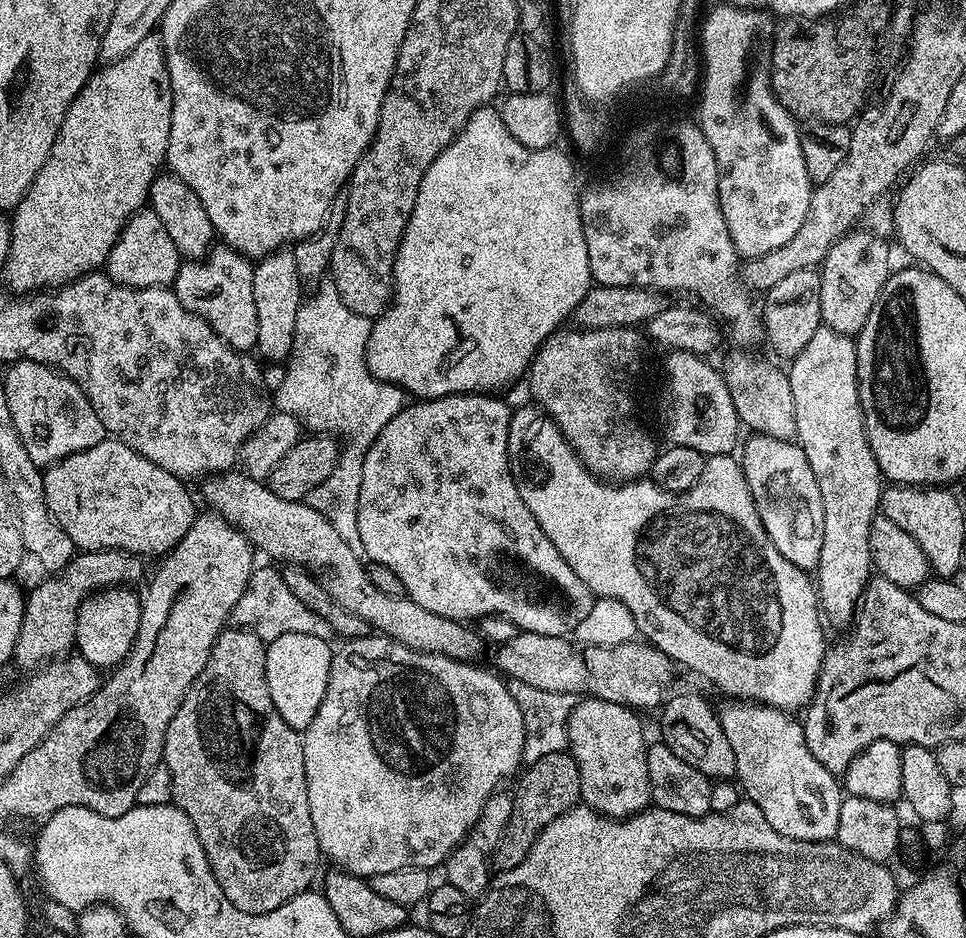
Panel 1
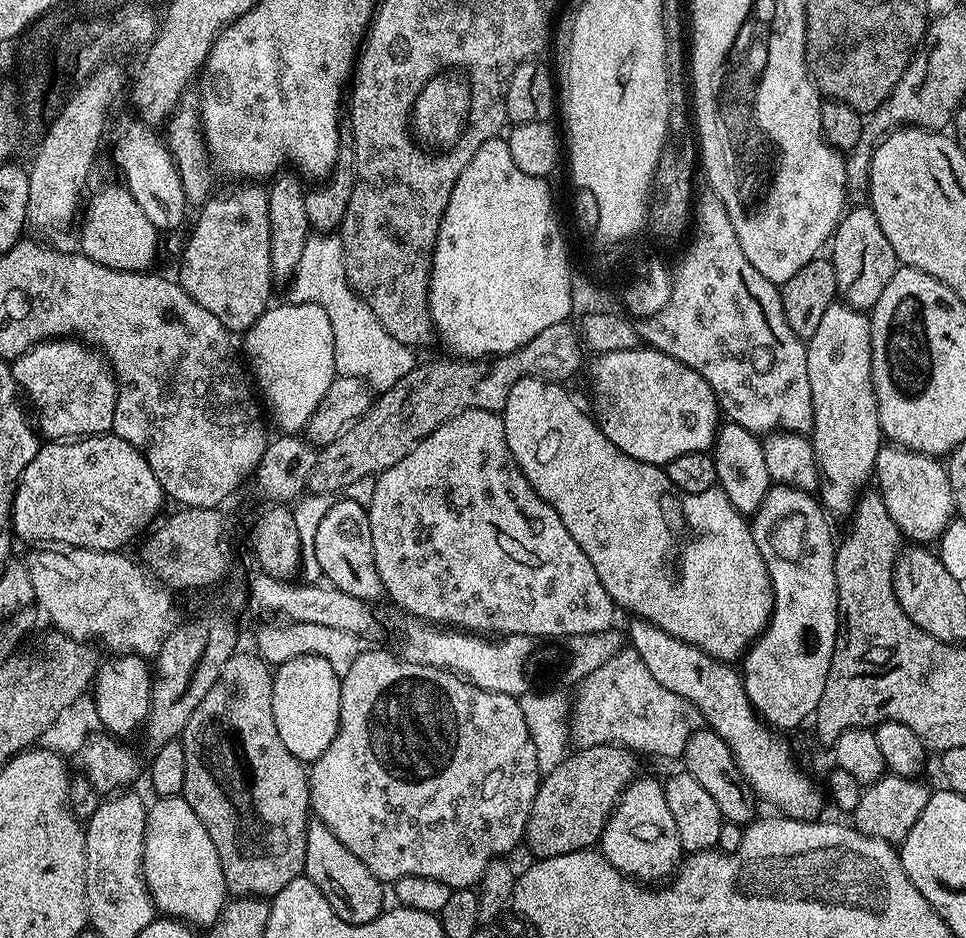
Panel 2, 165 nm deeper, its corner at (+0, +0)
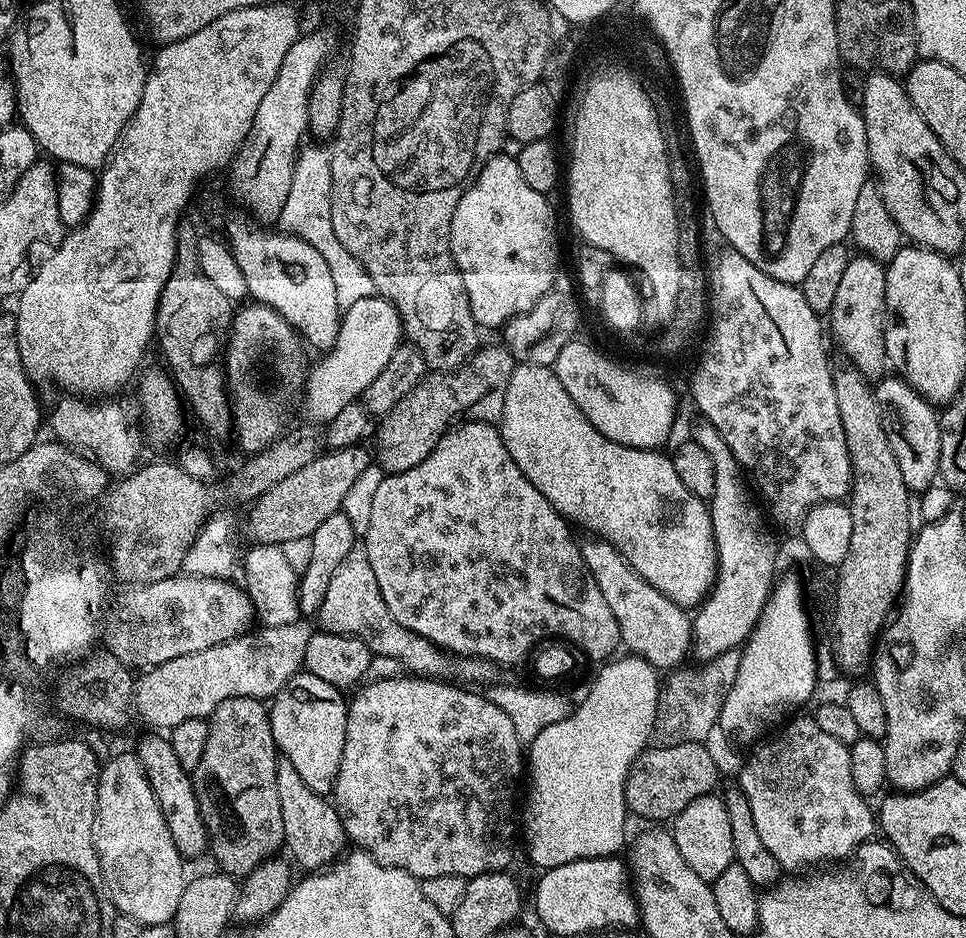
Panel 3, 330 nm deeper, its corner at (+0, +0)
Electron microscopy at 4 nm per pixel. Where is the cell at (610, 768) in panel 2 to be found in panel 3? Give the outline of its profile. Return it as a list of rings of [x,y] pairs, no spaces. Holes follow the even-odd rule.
[[[674,742],[668,746],[650,746],[631,763],[624,784],[624,803],[627,811],[642,816],[648,822],[675,819],[695,797],[709,795],[720,773],[703,743]]]

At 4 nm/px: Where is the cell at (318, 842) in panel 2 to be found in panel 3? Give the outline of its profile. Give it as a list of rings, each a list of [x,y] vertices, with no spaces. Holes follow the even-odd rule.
[[[283,758],[276,762],[276,785],[282,810],[284,843],[287,851],[292,851],[291,859],[296,859],[302,867],[308,868],[304,870],[324,870],[333,862],[339,861],[345,851],[346,837],[340,821],[341,813],[335,803],[310,790],[310,786],[302,782],[298,770],[294,770],[294,766],[290,766],[290,762]]]

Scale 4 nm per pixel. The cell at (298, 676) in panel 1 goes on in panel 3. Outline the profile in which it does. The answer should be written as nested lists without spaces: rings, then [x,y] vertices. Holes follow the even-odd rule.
[[[303,670],[294,676],[289,676],[284,681],[282,690],[276,693],[270,704],[270,715],[272,718],[272,733],[279,755],[298,770],[302,782],[310,786],[319,796],[327,797],[333,791],[338,766],[342,762],[342,750],[346,746],[346,722],[348,721],[348,704],[345,693],[339,688],[330,686],[322,678]]]

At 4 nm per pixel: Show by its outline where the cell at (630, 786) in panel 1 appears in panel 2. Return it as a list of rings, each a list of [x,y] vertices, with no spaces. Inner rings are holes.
[[[640,778],[629,784],[602,830],[598,848],[623,876],[637,882],[652,882],[648,880],[660,880],[675,873],[682,849],[678,826],[674,826],[674,814],[666,806],[664,785],[659,779]]]

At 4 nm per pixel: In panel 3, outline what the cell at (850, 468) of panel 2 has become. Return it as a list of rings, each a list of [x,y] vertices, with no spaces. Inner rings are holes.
[[[863,255],[849,259],[846,274],[834,297],[834,306],[830,313],[830,340],[840,347],[840,352],[853,364],[855,371],[865,381],[876,382],[885,375],[886,357],[884,354],[884,321],[886,310],[885,269],[877,261]]]

